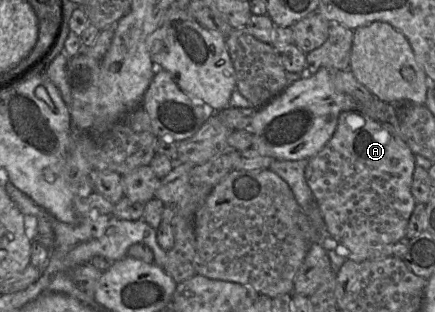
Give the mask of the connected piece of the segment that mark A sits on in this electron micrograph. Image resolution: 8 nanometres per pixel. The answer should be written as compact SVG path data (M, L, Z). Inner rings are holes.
M359 110L342 111L336 130L325 146L308 160L305 179L323 217L327 235L340 247L341 255L355 262L392 256L394 245L405 236L408 220L417 203L411 193L416 166L407 143Z

